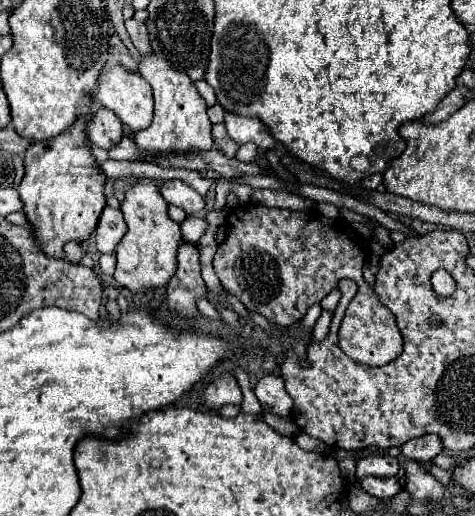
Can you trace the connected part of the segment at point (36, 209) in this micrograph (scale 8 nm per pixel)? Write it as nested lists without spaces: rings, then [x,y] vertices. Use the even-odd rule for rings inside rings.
[[[88,116],[78,118],[68,132],[44,142],[34,142],[24,154],[26,174],[18,186],[20,200],[24,202],[22,214],[32,226],[36,244],[40,244],[40,250],[50,258],[66,258],[66,242],[88,240],[106,206],[106,176],[86,146],[86,122]]]

